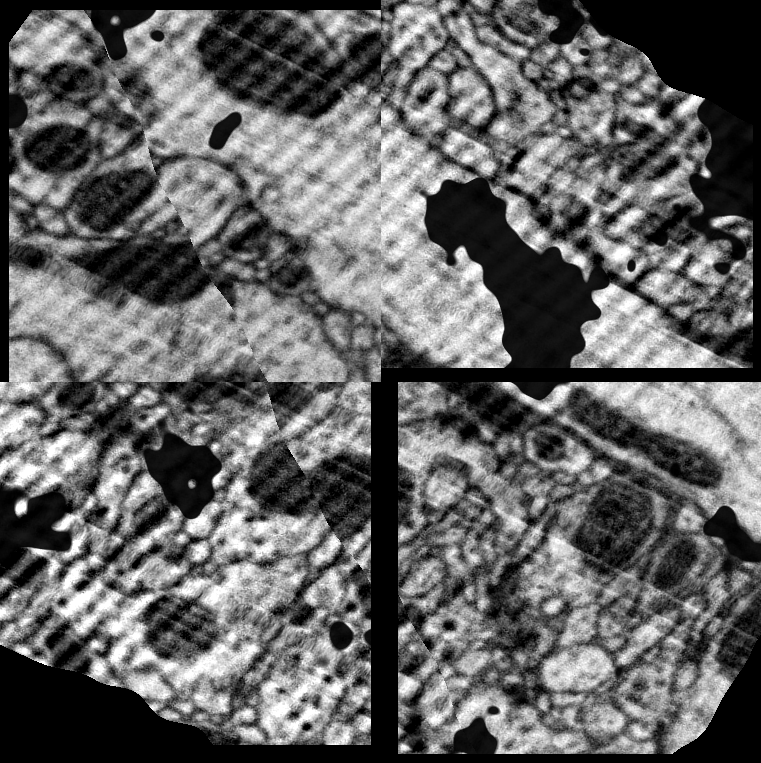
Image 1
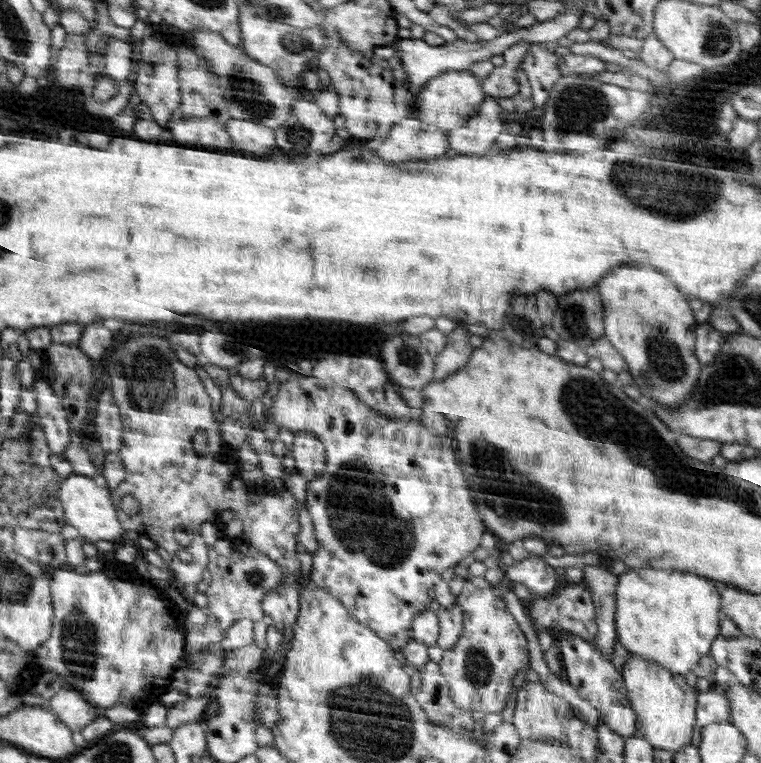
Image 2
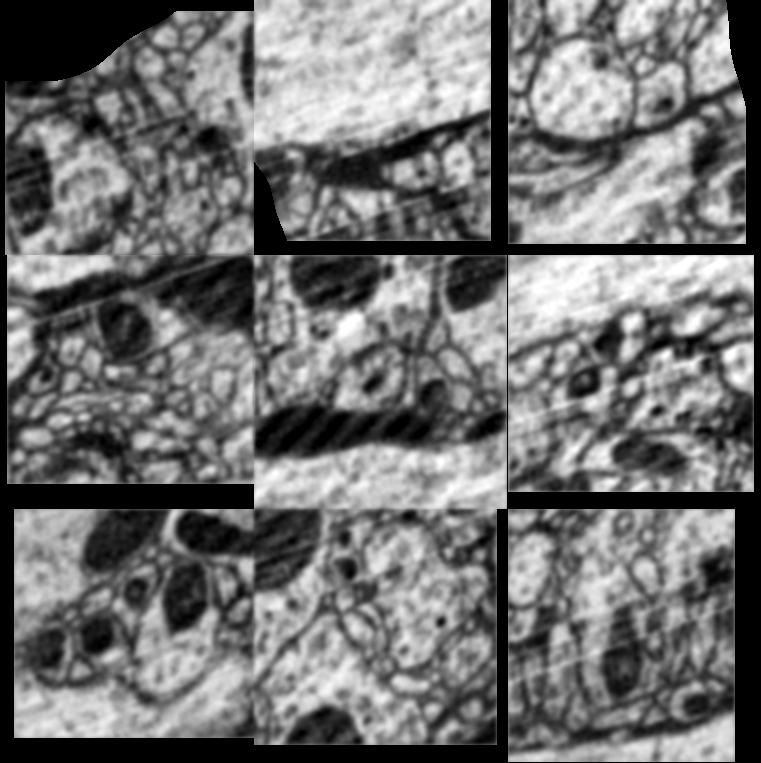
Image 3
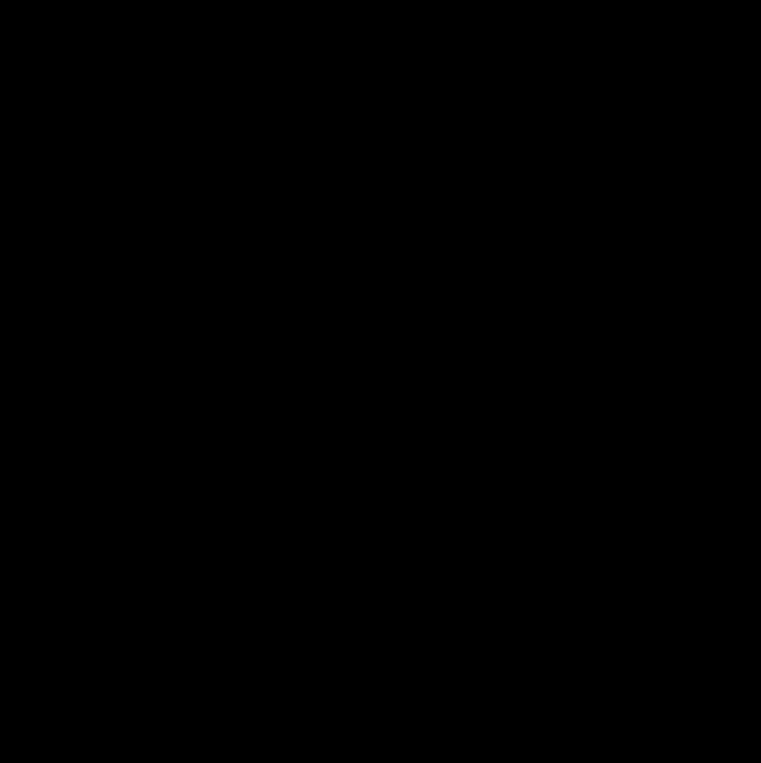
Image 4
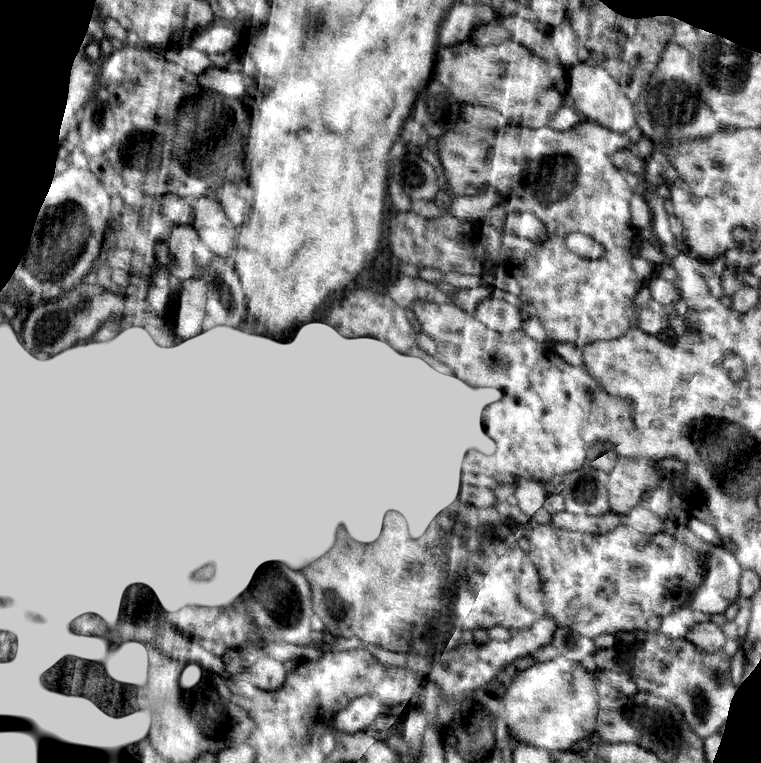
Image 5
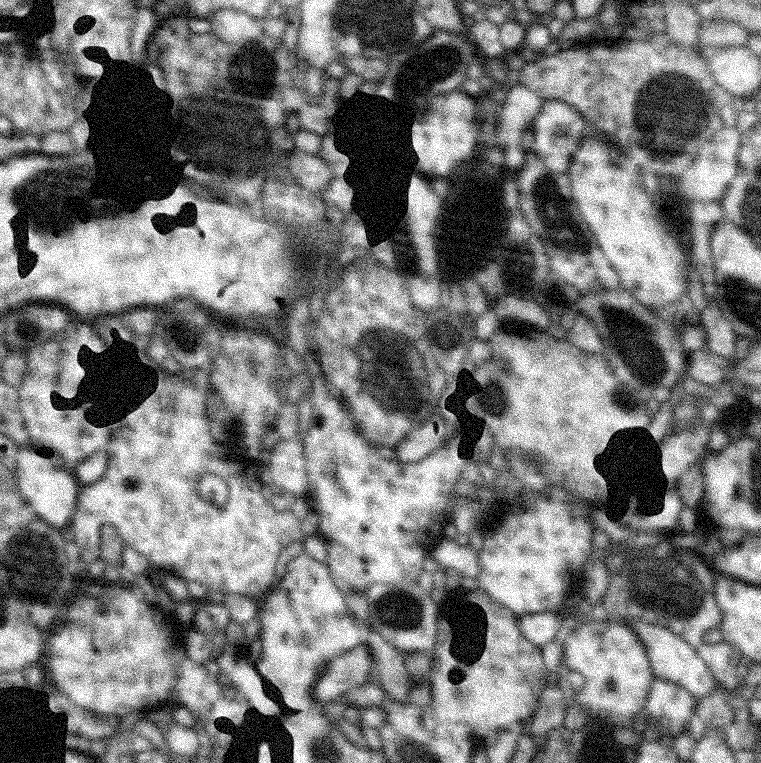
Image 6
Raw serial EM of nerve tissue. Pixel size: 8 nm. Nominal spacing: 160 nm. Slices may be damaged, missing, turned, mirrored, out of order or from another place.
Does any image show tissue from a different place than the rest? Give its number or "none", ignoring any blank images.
none

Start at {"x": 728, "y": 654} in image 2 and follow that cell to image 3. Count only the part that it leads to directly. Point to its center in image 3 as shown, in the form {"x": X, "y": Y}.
{"x": 686, "y": 7}

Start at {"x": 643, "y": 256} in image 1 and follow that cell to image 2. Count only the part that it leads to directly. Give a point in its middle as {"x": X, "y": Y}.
{"x": 247, "y": 136}

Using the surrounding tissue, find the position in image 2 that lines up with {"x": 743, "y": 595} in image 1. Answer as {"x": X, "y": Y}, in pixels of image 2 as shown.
{"x": 5, "y": 356}

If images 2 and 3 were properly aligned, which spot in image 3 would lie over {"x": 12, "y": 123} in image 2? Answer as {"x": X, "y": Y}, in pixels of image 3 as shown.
{"x": 313, "y": 165}

